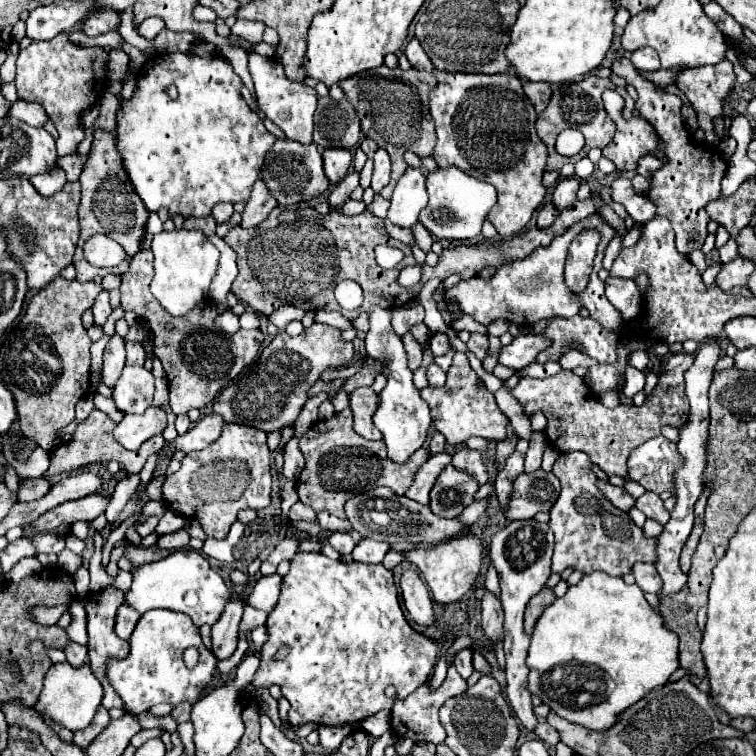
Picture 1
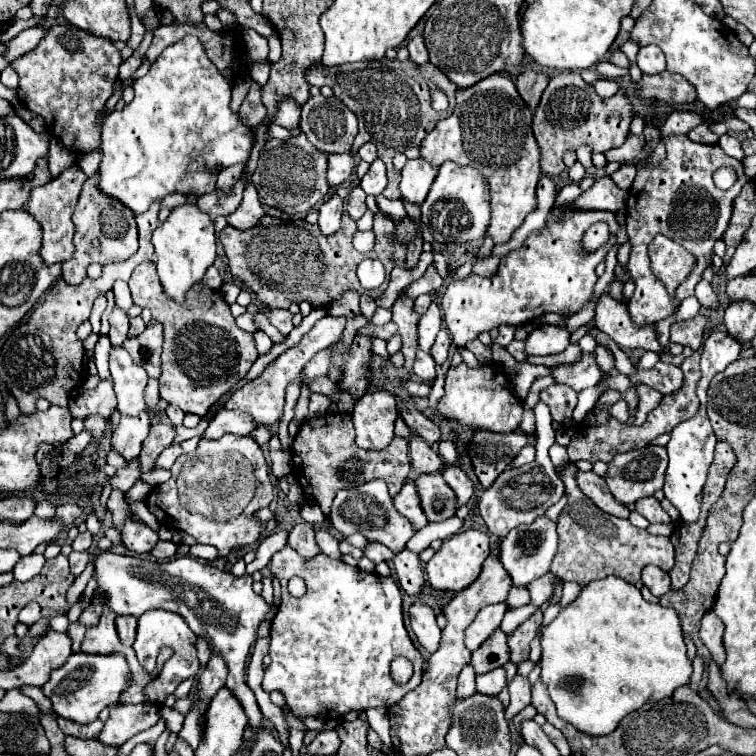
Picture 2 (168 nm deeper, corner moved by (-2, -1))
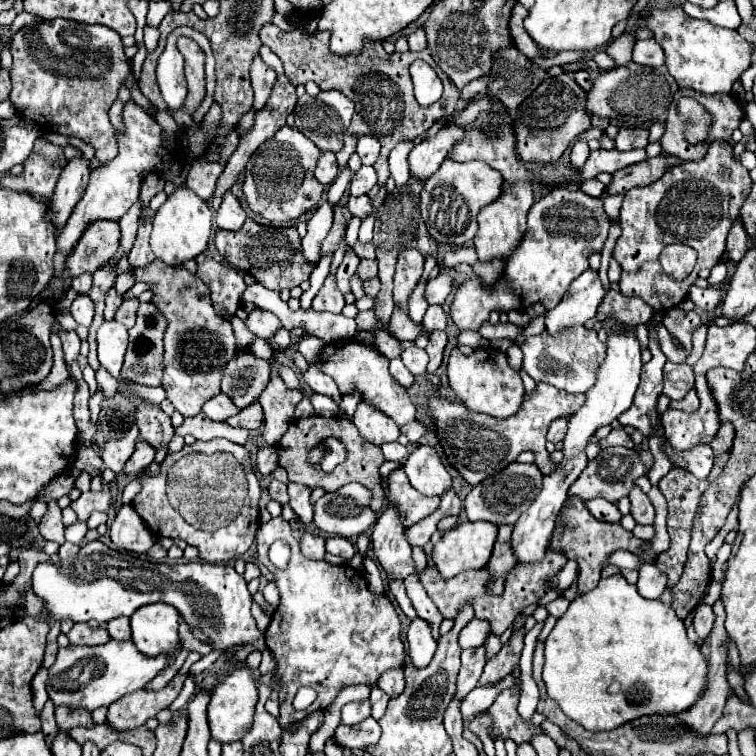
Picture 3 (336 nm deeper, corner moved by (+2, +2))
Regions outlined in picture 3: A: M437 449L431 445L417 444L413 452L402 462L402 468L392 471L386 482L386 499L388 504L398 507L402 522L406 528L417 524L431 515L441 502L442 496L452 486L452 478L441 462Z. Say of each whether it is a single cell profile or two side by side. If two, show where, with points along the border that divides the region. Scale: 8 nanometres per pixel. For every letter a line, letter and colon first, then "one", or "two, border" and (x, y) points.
A: two, border (402, 468), (408, 481), (418, 491), (426, 495), (439, 496)

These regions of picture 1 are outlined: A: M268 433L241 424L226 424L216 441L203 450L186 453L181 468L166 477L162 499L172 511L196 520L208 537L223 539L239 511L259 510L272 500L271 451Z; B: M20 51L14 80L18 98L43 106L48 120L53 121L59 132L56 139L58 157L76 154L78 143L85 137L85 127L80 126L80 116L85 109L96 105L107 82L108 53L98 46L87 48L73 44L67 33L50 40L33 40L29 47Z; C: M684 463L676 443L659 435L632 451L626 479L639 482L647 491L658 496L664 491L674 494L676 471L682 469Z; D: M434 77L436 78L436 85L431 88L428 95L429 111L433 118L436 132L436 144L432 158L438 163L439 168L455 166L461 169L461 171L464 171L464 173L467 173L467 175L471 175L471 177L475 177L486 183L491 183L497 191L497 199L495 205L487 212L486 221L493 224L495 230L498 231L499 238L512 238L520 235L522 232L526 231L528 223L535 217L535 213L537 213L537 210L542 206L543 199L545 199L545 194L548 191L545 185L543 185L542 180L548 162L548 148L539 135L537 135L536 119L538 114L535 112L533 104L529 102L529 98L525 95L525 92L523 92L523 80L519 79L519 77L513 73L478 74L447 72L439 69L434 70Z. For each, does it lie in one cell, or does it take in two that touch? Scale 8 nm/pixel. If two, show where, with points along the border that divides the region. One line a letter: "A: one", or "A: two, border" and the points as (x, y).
A: one
B: one
C: one
D: one

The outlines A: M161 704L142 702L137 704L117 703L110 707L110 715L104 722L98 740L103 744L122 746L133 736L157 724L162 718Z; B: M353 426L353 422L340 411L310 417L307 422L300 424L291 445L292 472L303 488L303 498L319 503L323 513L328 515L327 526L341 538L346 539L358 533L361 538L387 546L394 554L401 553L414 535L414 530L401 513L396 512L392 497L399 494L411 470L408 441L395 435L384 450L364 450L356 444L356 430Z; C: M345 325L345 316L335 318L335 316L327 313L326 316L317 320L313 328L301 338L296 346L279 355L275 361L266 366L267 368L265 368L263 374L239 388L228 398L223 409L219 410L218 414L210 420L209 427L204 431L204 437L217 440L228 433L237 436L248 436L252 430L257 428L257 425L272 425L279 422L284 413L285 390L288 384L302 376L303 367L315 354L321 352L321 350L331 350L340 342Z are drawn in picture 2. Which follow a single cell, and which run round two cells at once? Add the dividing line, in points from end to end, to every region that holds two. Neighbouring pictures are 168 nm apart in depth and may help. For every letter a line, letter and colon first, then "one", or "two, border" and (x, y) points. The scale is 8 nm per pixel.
A: one
B: two, border (392, 496), (385, 483), (375, 478), (341, 489), (332, 499), (328, 514)
C: two, border (223, 407), (227, 409), (241, 409), (248, 413), (257, 424)

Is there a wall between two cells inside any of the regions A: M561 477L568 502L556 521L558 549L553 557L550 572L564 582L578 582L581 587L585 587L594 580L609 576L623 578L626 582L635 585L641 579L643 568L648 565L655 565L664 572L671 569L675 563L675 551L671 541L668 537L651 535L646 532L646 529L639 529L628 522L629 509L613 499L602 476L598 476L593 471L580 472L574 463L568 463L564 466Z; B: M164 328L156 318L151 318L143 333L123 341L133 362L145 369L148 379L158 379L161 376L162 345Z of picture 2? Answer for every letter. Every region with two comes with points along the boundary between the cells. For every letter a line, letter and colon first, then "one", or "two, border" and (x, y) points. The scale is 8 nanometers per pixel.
A: two, border (577, 470), (574, 473), (574, 482), (598, 507), (606, 513), (627, 519)
B: one

